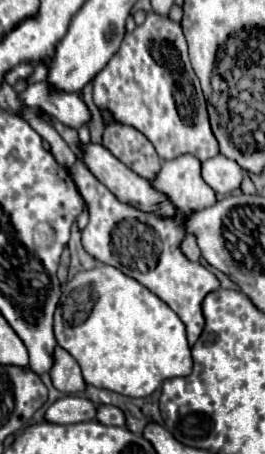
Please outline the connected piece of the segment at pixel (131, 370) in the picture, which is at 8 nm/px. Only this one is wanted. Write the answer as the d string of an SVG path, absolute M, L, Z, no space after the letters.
M109 265L81 271L73 277L73 317L67 319L65 315L55 315L55 339L75 357L87 385L109 389L127 397L147 397L159 389L165 379L189 375L193 365L185 325L177 313L139 281Z

